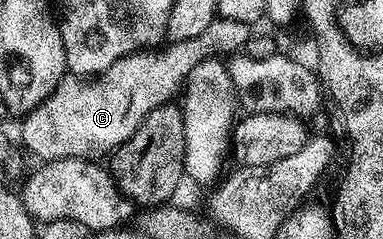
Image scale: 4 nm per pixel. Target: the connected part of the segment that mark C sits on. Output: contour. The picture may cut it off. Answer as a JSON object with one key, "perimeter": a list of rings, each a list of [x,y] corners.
{"perimeter":[[[217,16],[202,35],[169,44],[161,57],[156,51],[141,51],[123,57],[105,73],[91,79],[65,75],[48,98],[23,114],[19,122],[20,137],[41,162],[63,157],[88,159],[96,155],[92,153],[107,154],[134,135],[151,109],[171,102],[175,98],[172,96],[181,92],[193,67],[207,57],[232,55],[243,50],[249,36],[250,26],[246,23]]]}

